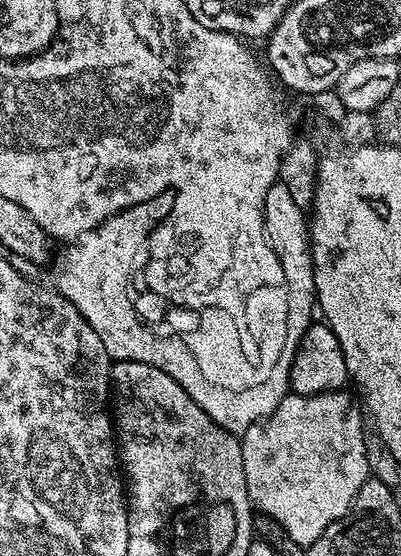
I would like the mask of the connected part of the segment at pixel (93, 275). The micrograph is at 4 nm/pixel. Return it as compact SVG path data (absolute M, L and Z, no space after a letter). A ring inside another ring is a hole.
M172 191L157 194L157 198L149 198L145 202L137 202L137 206L129 206L117 215L111 216L105 223L98 224L93 232L86 232L63 252L63 257L55 264L54 291L58 292L97 330L97 338L101 338L101 346L110 354L112 361L128 360L129 362L145 362L145 366L157 366L173 378L209 414L217 421L227 422L231 412L239 412L240 429L246 430L253 422L262 421L270 416L289 392L291 365L283 364L275 368L269 382L261 382L259 388L250 388L248 392L231 392L228 388L213 386L201 374L197 360L188 350L187 345L178 338L166 340L158 336L149 325L143 324L141 317L135 313L135 304L131 301L131 267L135 259L146 249L153 230L173 210L175 193Z

